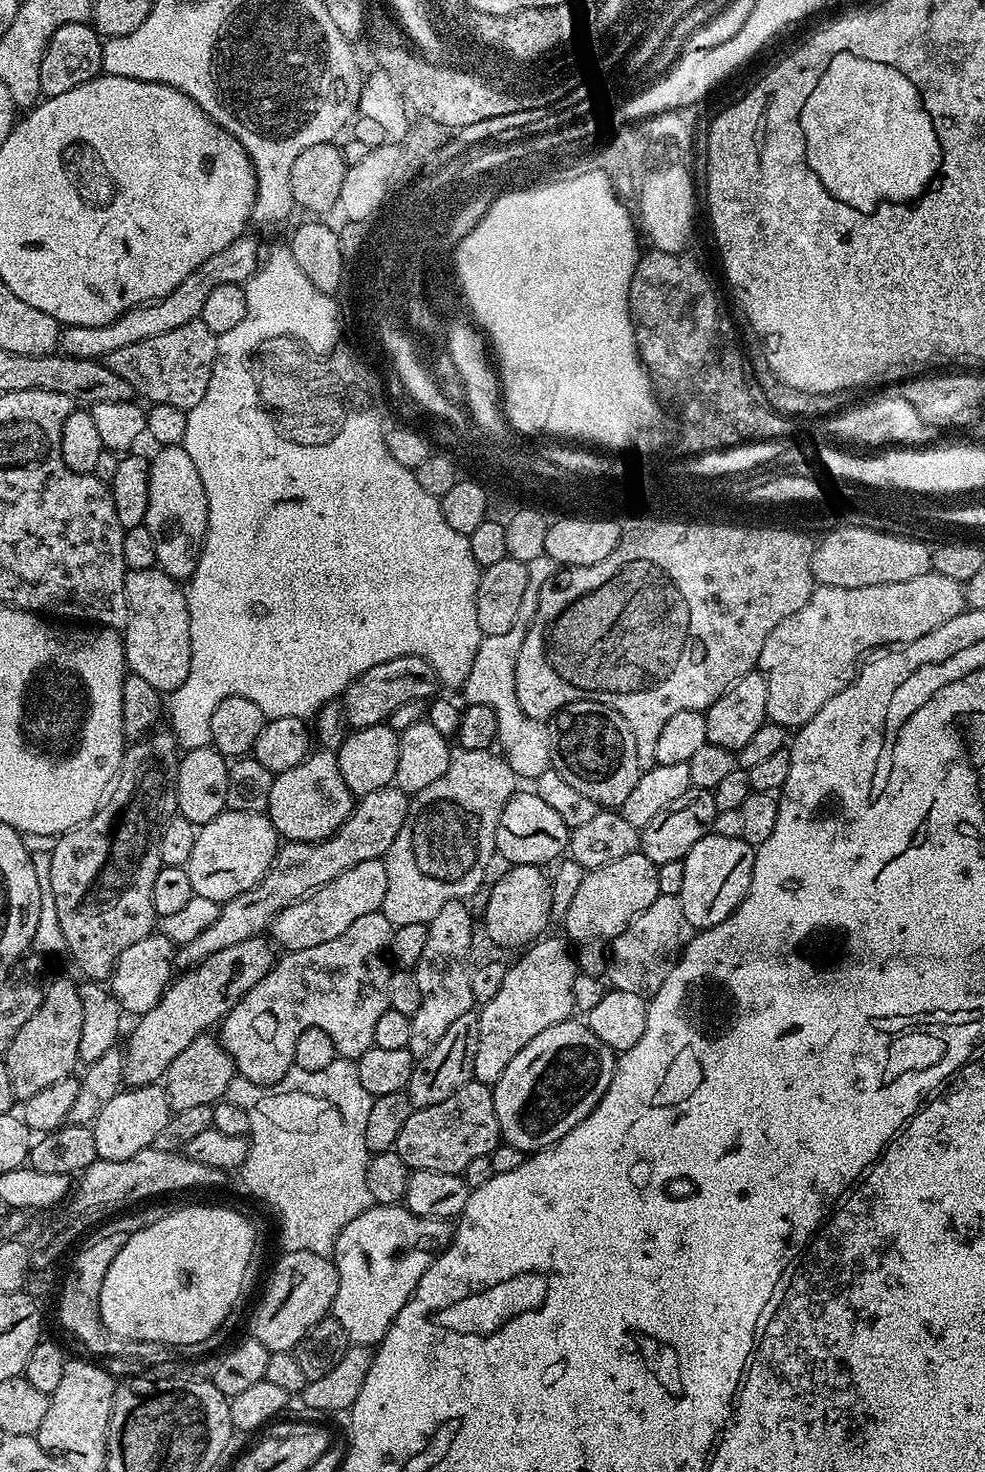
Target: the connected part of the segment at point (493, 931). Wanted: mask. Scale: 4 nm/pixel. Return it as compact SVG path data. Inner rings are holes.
M514 864L507 870L491 881L493 889L482 925L498 947L524 950L549 931L548 920L553 919L550 876L538 864Z

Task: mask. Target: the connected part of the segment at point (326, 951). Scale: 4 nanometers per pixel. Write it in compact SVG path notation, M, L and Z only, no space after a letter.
M378 911L374 914L366 914L363 918L358 918L358 922L350 925L341 936L332 939L330 942L322 942L322 946L310 946L310 950L298 950L297 952L285 951L277 959L275 966L270 970L270 974L266 974L266 978L262 978L262 982L258 982L258 986L251 988L228 1011L228 1015L224 1017L222 1023L219 1025L219 1042L232 1055L235 1071L243 1079L249 1080L252 1084L277 1084L295 1065L294 1042L298 1042L298 1034L302 1034L302 1030L306 1030L307 1028L321 1028L322 1030L326 1030L326 1034L330 1034L330 1038L334 1042L337 1053L343 1059L355 1062L359 1060L362 1054L366 1054L366 1050L374 1045L374 1029L378 1026L378 1018L382 1018L382 1014L386 1014L386 1010L389 1008L388 995L390 994L390 978L392 977L393 969L390 967L388 947L390 946L390 938L392 937L393 931L391 922L386 919L383 912Z

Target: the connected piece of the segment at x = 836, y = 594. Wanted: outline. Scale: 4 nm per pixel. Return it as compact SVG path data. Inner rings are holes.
M934 571L918 574L918 578L910 578L910 582L890 582L889 584L862 586L861 588L839 588L838 586L813 587L806 606L802 606L802 610L794 610L794 614L790 614L790 618L782 618L782 622L778 622L778 626L774 626L774 630L770 630L770 638L766 638L766 646L762 646L758 668L759 671L764 673L766 686L768 687L768 697L766 698L767 719L771 723L780 724L786 729L799 730L806 722L810 722L810 718L814 718L814 714L818 714L818 710L822 710L822 706L826 706L826 702L830 702L830 698L834 698L842 690L846 690L846 686L855 680L858 665L861 663L860 655L863 652L869 651L868 653L871 653L873 650L883 649L885 646L903 646L914 642L918 638L930 634L938 626L950 622L950 618L959 616L961 612L965 611L964 587L963 583L955 581L954 578L948 578L944 574Z

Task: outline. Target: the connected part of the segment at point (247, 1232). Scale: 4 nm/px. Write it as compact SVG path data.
M180 1208L138 1229L125 1239L118 1258L114 1258L110 1270L106 1270L100 1295L102 1322L124 1340L187 1346L210 1338L221 1331L220 1323L231 1314L244 1288L244 1275L255 1244L251 1222L232 1208Z

